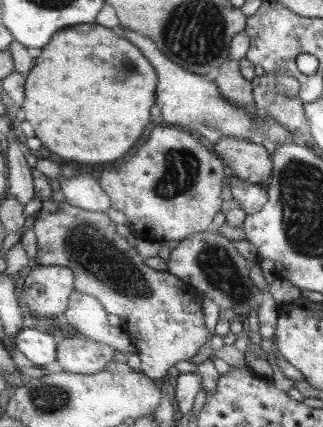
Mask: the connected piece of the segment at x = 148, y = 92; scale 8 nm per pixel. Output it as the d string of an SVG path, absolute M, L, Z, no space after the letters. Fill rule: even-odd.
M81 24L53 36L27 75L24 109L28 121L44 145L64 159L110 163L122 157L150 121L156 87L152 67L132 43L116 37L110 28Z

